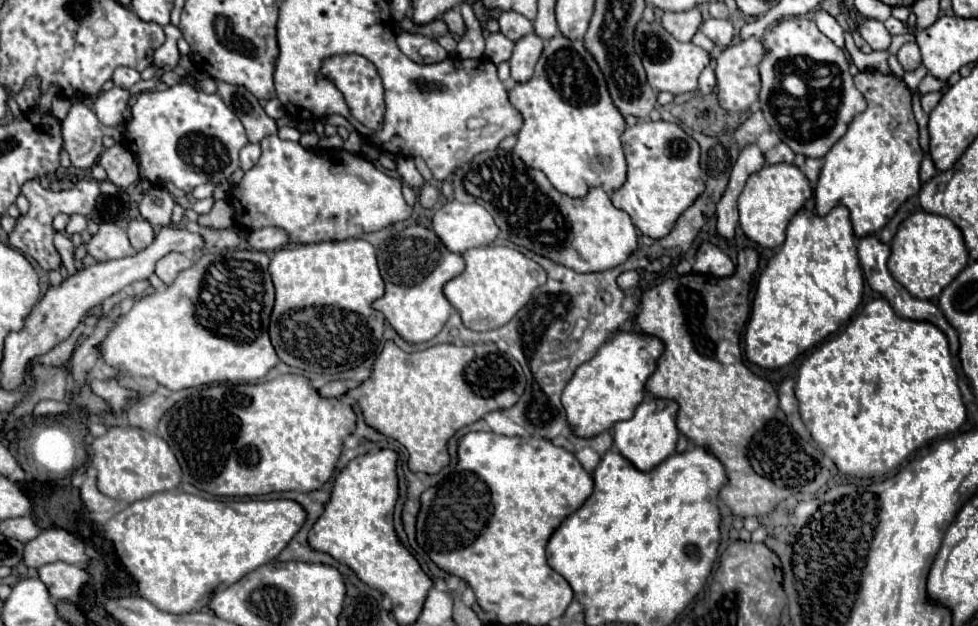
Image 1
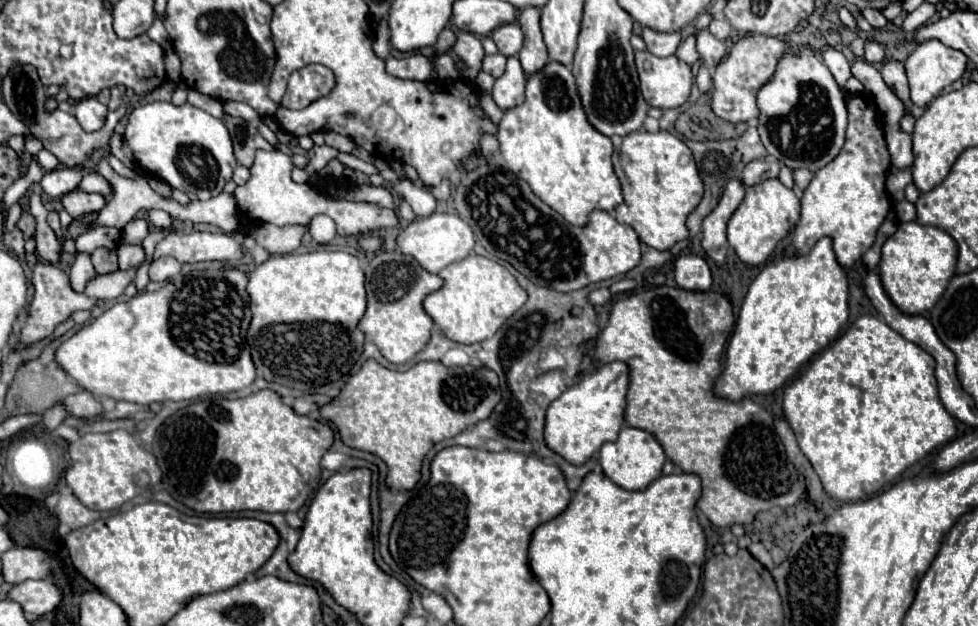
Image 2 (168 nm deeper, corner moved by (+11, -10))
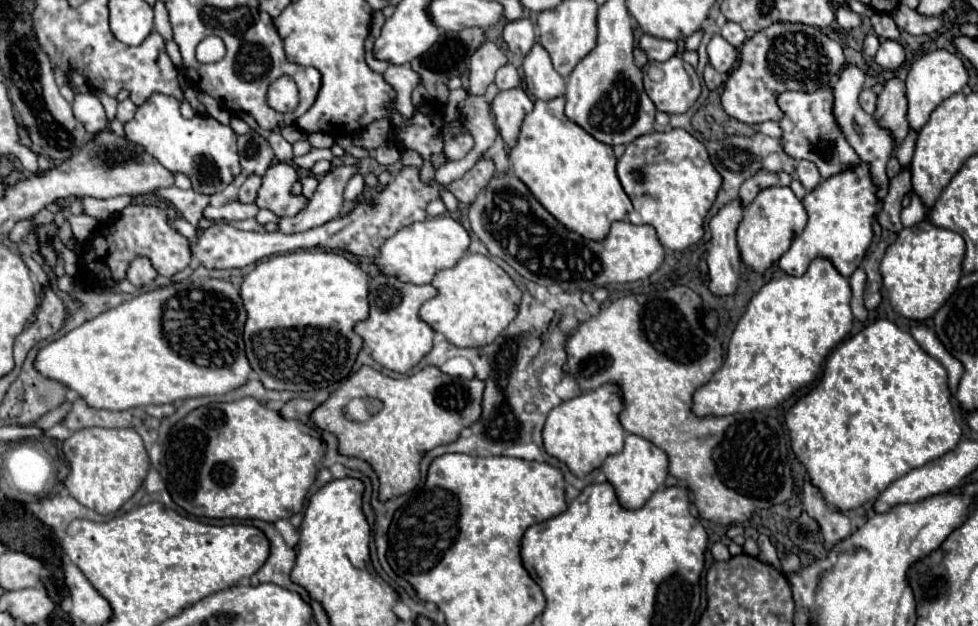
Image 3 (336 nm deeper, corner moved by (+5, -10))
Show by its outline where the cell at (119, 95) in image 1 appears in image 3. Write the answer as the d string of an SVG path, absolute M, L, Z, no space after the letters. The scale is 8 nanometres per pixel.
M91 92L75 94L73 112L75 112L75 118L85 126L89 134L97 134L107 128L107 116L105 116L103 104Z

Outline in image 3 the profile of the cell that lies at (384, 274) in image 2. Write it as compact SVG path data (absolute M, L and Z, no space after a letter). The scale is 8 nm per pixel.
M377 274L369 284L369 318L355 324L355 332L363 338L365 346L371 348L373 358L395 372L409 372L419 360L433 348L433 328L419 318L419 308L425 300L433 298L437 288L431 284L409 284L395 276Z

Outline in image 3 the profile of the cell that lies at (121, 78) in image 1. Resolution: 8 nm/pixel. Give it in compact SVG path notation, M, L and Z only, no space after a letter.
M127 98L127 100L123 100L123 102L119 102L119 110L117 110L117 120L121 122L121 124L125 124L125 122L129 122L133 116L135 116L135 112L137 112L137 106Z

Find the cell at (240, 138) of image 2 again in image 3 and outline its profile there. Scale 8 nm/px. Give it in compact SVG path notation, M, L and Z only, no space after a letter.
M257 132L239 136L237 146L239 146L239 156L241 156L241 168L245 174L263 176L265 170L269 168L269 164L275 160L273 148Z

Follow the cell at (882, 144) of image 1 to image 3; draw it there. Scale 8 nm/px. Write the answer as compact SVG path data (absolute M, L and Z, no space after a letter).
M861 162L823 180L815 190L805 194L803 206L809 214L809 222L793 240L791 248L781 256L779 268L785 274L801 276L807 272L811 260L821 256L829 258L833 266L849 278L861 266L863 256L873 242L873 222L883 208L883 200L877 196L877 186L871 176L871 166Z

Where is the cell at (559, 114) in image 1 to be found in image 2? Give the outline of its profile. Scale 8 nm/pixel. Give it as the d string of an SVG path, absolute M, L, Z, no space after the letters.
M549 62L529 78L525 102L503 114L497 140L509 170L521 176L521 180L525 180L545 204L569 220L569 224L585 226L589 212L613 212L623 204L621 184L611 166L613 144L587 122L575 78L567 66Z

